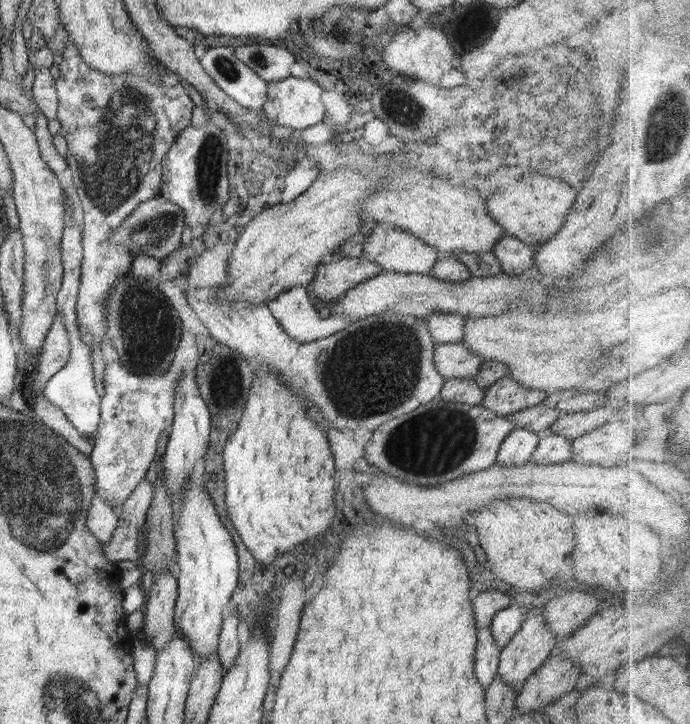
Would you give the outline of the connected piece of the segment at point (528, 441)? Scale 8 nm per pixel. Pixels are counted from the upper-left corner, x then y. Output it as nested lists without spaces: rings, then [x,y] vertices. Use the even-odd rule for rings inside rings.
[[[516,428],[512,430],[500,446],[496,465],[518,467],[531,462],[539,444],[539,437],[534,432]]]

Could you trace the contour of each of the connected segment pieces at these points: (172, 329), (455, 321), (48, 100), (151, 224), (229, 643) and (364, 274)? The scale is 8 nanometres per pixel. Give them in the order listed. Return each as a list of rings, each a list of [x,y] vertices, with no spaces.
[[[132,270],[120,277],[110,289],[106,299],[106,322],[108,322],[108,329],[106,329],[108,343],[116,348],[124,368],[130,370],[132,374],[164,375],[169,372],[176,348],[182,338],[182,321],[178,318],[175,308],[152,281],[138,279]]]
[[[432,312],[426,318],[428,331],[435,344],[460,343],[464,338],[464,317],[461,314]]]
[[[34,68],[34,76],[31,78],[31,93],[37,108],[42,111],[49,119],[57,118],[57,110],[59,106],[59,100],[57,91],[55,90],[55,79],[50,73],[49,68]]]
[[[158,196],[138,204],[136,210],[126,217],[123,224],[110,234],[110,244],[126,245],[131,258],[142,253],[161,261],[178,248],[184,230],[184,221],[184,213],[178,205]]]
[[[229,607],[222,623],[217,650],[220,661],[222,661],[222,671],[224,673],[236,661],[238,651],[241,649],[238,641],[238,624],[240,624],[240,621],[238,621],[238,609]]]
[[[345,257],[337,262],[316,266],[316,276],[309,285],[312,296],[318,296],[323,301],[336,301],[350,288],[374,278],[382,273],[378,263],[362,257]]]

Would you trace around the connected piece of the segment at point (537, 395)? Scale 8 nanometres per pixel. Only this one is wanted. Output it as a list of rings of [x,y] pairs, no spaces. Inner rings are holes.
[[[508,374],[485,389],[480,405],[506,416],[542,403],[547,394],[546,391],[527,389]]]

